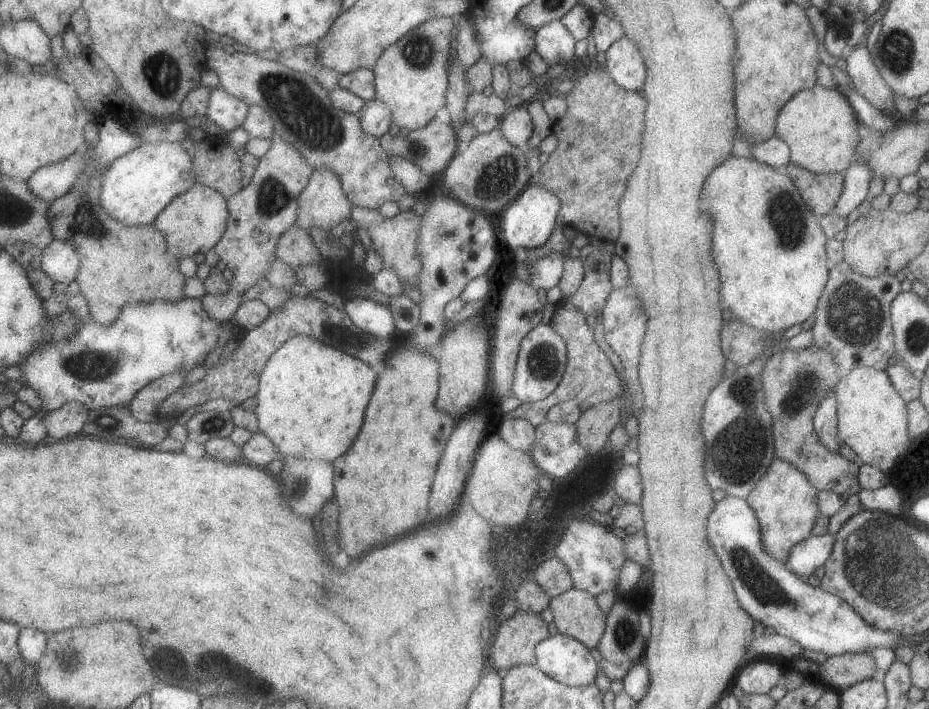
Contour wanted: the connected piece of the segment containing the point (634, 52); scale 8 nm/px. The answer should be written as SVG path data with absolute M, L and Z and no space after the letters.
M624 36L612 44L605 54L606 72L618 87L625 89L626 92L641 92L645 87L648 66L638 46Z

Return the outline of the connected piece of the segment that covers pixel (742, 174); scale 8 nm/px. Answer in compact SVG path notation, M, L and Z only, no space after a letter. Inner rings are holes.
M748 153L729 157L708 176L700 208L714 220L712 256L722 280L722 308L730 310L732 317L742 324L778 338L814 314L829 278L828 238L789 176L758 162Z

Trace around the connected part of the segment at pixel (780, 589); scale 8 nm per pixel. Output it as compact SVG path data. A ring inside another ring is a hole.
M727 496L716 502L708 516L706 540L721 561L738 602L746 613L754 621L772 626L778 635L796 640L802 648L832 657L860 652L868 654L878 647L896 651L908 643L909 639L904 639L902 634L870 626L848 602L825 592L821 587L813 588L806 578L768 556L762 546L758 518L746 499Z

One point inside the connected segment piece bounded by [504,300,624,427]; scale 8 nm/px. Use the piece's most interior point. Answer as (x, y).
(591, 379)

